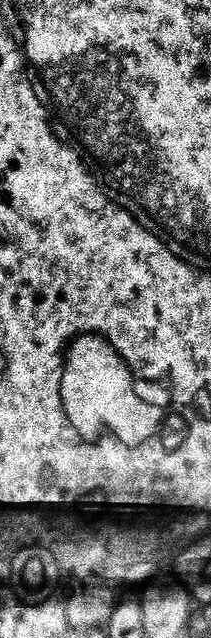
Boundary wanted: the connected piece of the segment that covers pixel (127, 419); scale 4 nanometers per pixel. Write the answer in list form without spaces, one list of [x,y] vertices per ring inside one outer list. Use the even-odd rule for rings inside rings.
[[[84,330],[74,332],[74,350],[70,358],[60,358],[60,368],[64,372],[64,383],[78,382],[77,410],[98,410],[92,412],[92,422],[88,422],[88,436],[98,436],[100,432],[116,432],[116,444],[138,444],[144,436],[152,434],[158,424],[160,412],[152,406],[142,406],[130,390],[128,374],[120,360],[110,350],[116,346],[110,336],[86,334]]]

